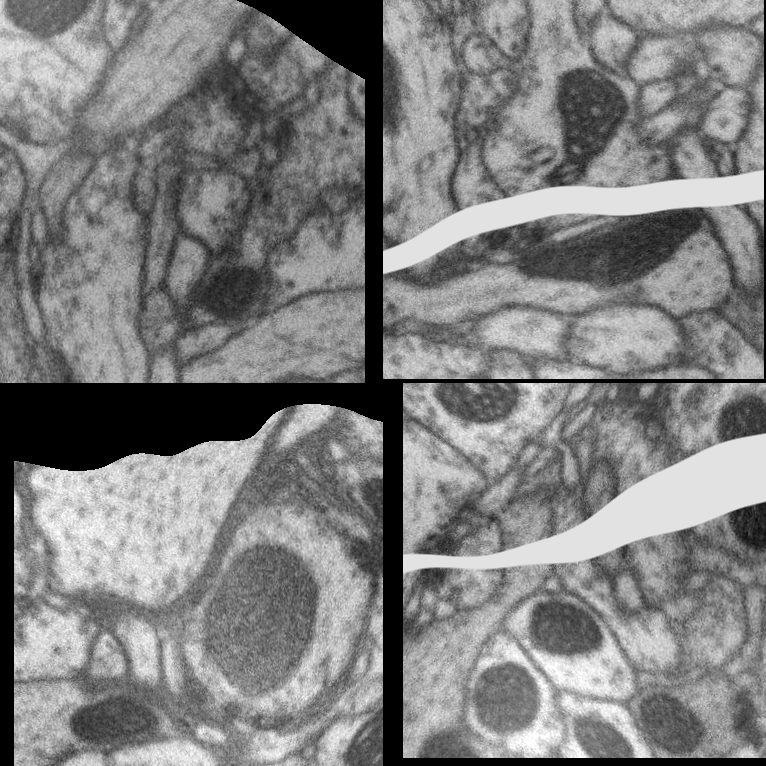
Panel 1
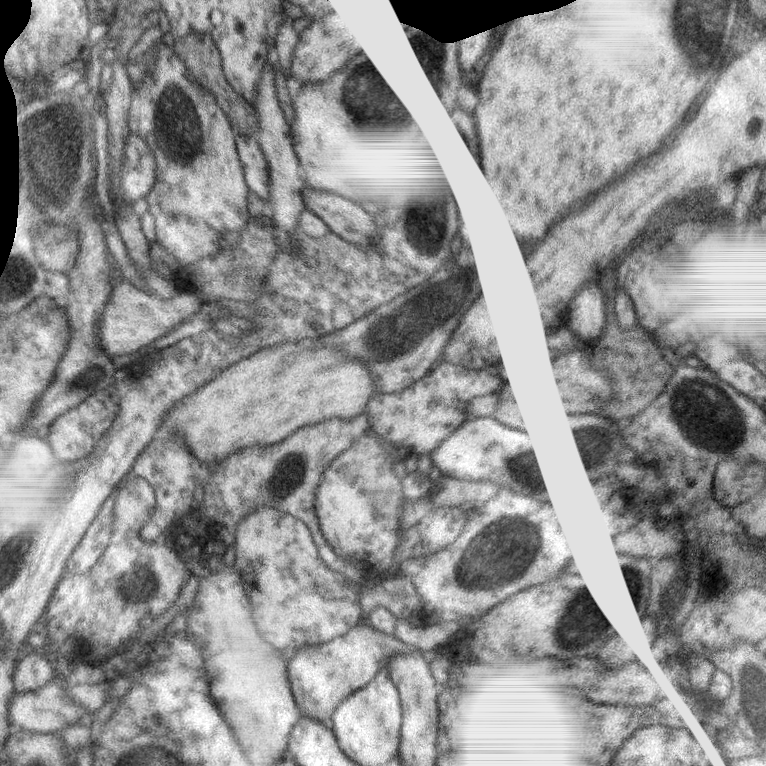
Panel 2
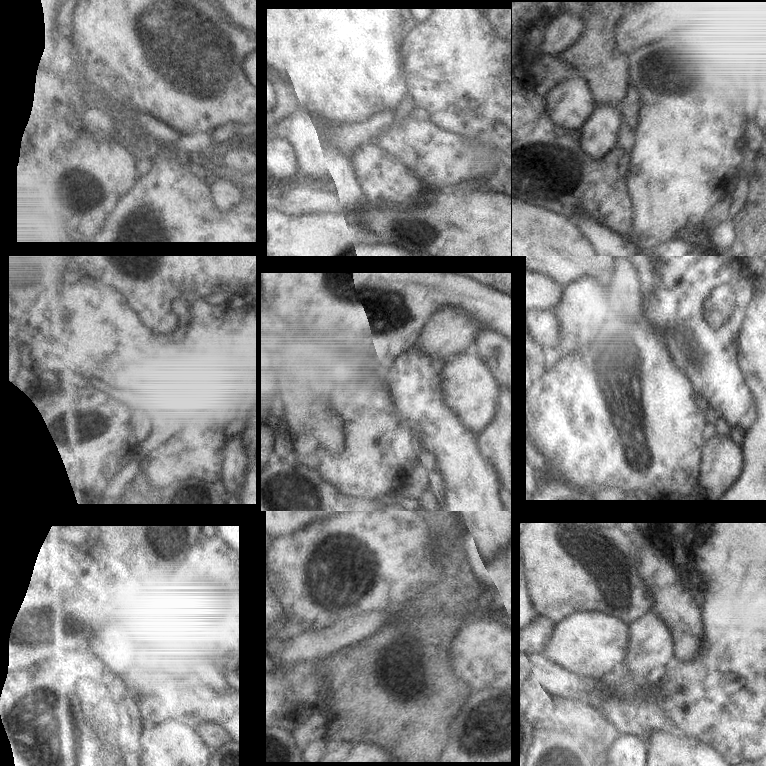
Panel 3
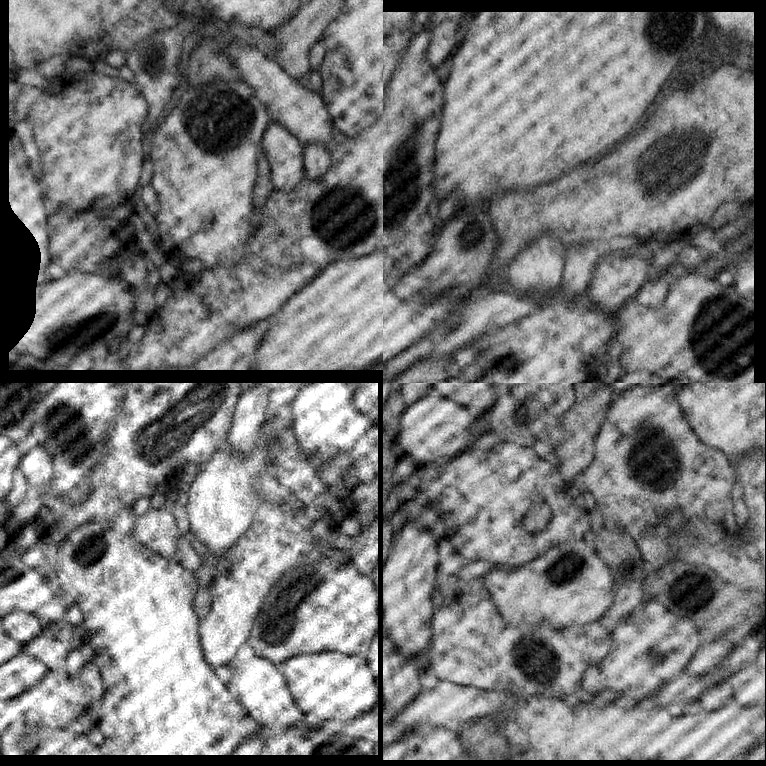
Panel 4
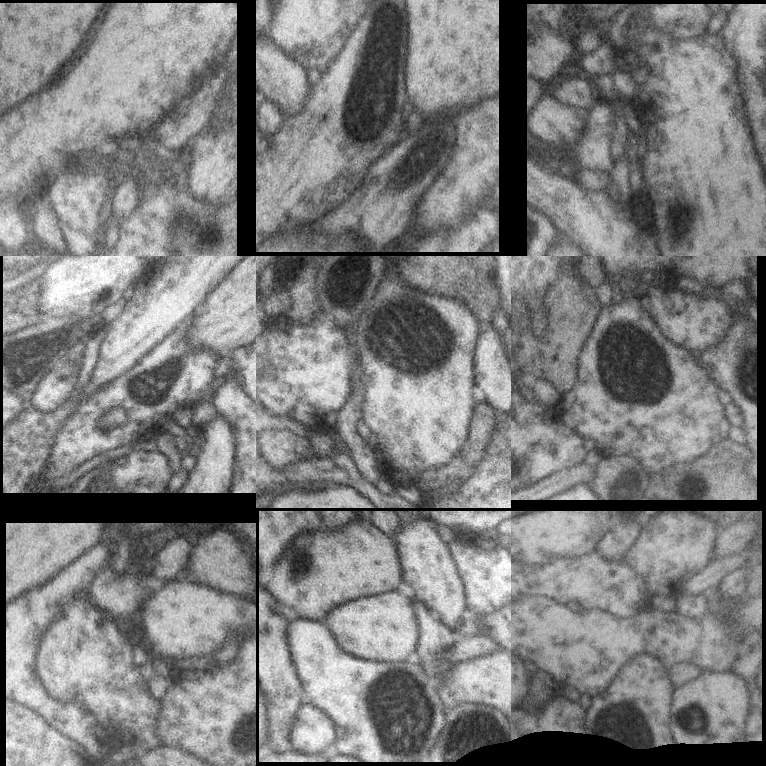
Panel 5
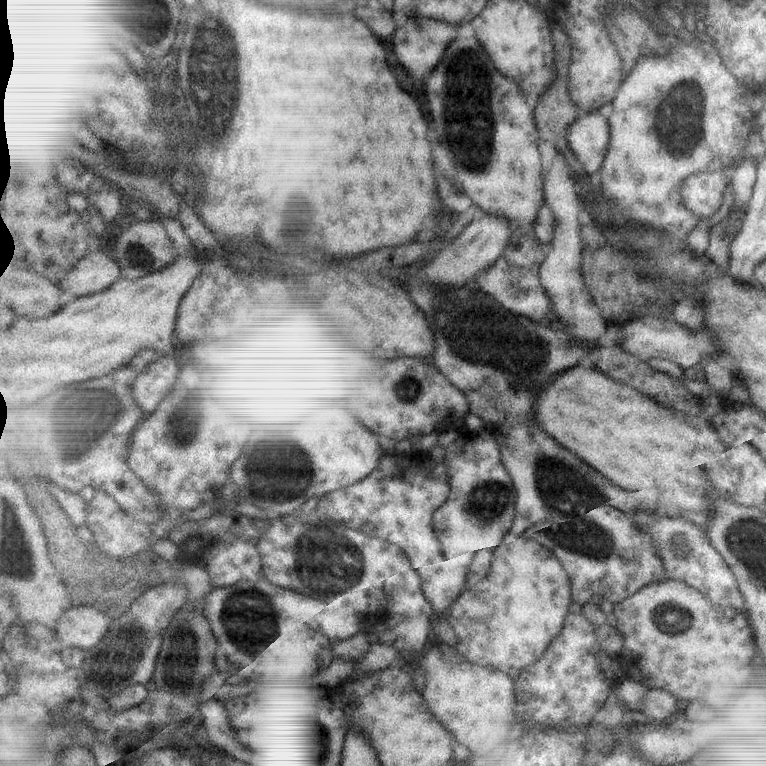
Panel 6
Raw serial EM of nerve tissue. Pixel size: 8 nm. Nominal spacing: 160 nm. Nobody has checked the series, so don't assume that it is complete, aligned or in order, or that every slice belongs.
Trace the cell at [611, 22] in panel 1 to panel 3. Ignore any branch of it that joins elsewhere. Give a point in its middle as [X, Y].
[585, 305]

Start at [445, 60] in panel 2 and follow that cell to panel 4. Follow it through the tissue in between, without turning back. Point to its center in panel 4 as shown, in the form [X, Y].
[367, 46]

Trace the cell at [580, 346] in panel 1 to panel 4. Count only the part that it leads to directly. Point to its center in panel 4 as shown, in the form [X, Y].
[335, 687]

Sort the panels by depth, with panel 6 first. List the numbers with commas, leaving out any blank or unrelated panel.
6, 2, 5, 4, 3, 1

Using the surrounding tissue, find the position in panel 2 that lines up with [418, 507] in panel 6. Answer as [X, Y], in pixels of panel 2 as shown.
[403, 515]

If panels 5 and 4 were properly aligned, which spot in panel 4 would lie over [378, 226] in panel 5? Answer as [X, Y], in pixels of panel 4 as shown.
[401, 312]

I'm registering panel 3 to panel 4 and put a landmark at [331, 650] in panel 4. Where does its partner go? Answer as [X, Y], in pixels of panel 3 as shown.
[571, 616]

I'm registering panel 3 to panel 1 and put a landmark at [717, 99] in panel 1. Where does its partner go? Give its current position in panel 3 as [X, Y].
[499, 370]

